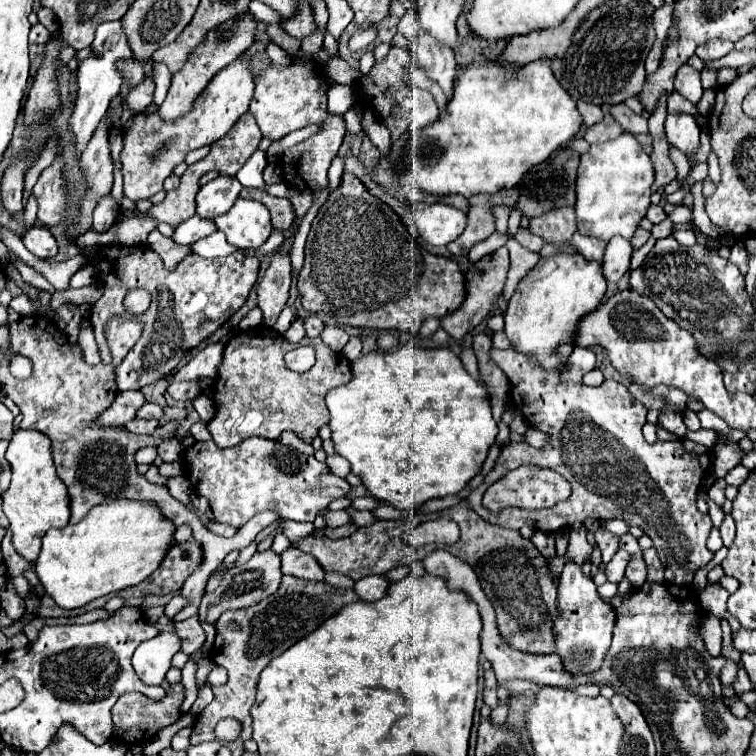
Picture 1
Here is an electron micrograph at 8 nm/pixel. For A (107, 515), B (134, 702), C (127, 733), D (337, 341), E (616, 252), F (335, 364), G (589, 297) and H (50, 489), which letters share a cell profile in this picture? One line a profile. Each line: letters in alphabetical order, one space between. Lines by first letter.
A
B C
D
E
F
G
H

